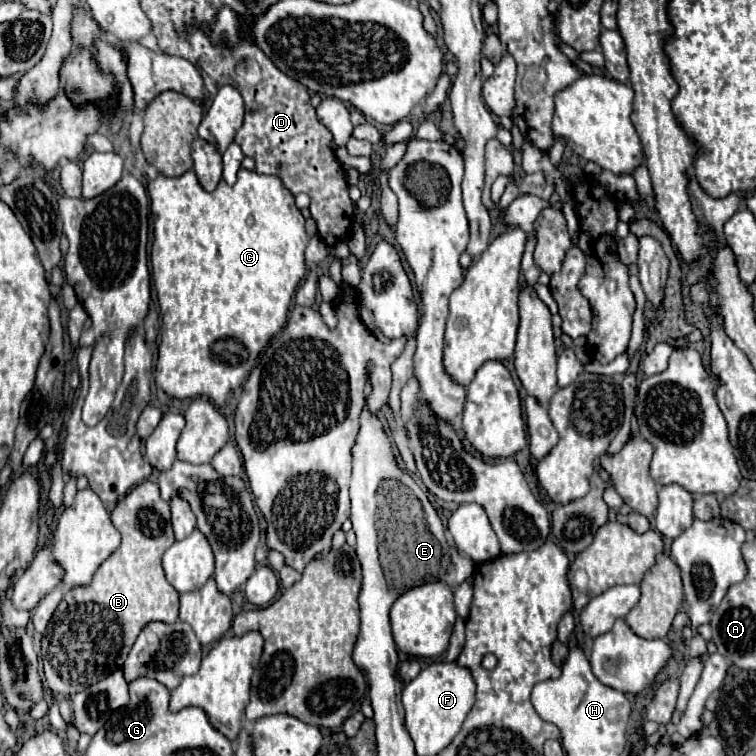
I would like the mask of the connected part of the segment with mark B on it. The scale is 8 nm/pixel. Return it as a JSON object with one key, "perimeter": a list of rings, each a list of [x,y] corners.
{"perimeter":[[[143,481],[131,493],[127,493],[117,507],[111,513],[111,521],[115,529],[121,533],[121,547],[101,563],[101,567],[95,571],[93,579],[89,585],[83,587],[73,587],[69,589],[59,607],[55,609],[47,631],[43,633],[43,669],[45,669],[45,679],[51,687],[51,691],[73,697],[81,689],[99,683],[107,675],[111,675],[115,669],[121,669],[131,645],[135,643],[135,637],[143,629],[143,625],[151,621],[163,621],[163,623],[175,623],[179,617],[179,593],[173,585],[167,583],[161,567],[161,557],[163,553],[175,543],[173,527],[171,527],[171,515],[169,515],[169,503],[161,499],[157,483]]]}

